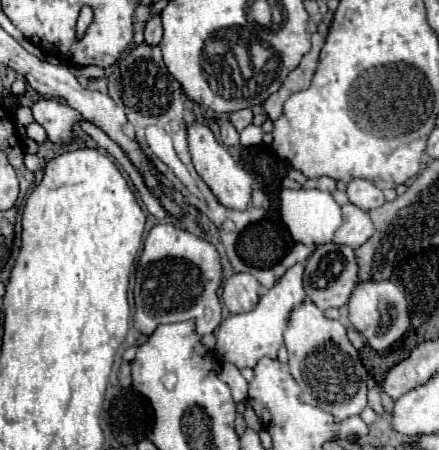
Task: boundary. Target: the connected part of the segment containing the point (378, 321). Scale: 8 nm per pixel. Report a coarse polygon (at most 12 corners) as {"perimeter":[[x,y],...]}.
{"perimeter":[[391,280],[357,284],[349,320],[377,352],[411,326]]}

